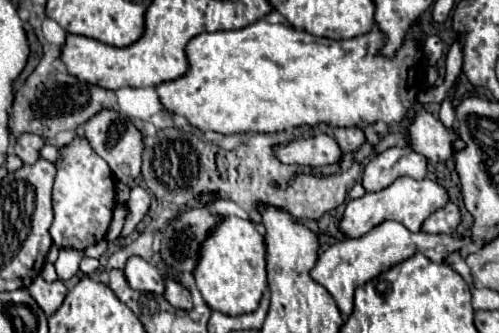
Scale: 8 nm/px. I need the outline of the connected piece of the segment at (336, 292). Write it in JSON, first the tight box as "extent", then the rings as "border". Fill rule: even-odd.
{"extent":[311,221,471,315],"border":[[[383,221],[379,225],[375,225],[367,235],[359,237],[359,239],[343,239],[337,241],[335,245],[331,245],[317,261],[317,265],[311,271],[311,277],[321,283],[331,297],[335,299],[337,307],[341,309],[343,315],[349,315],[353,311],[353,291],[359,285],[365,285],[367,281],[371,281],[373,277],[377,277],[379,273],[399,265],[401,261],[409,259],[413,253],[423,253],[427,259],[441,263],[449,253],[453,251],[461,251],[465,245],[471,243],[471,237],[467,235],[429,235],[429,233],[411,233],[405,225],[397,223],[397,221]],[[443,245],[445,249],[439,253],[437,247]]]}

